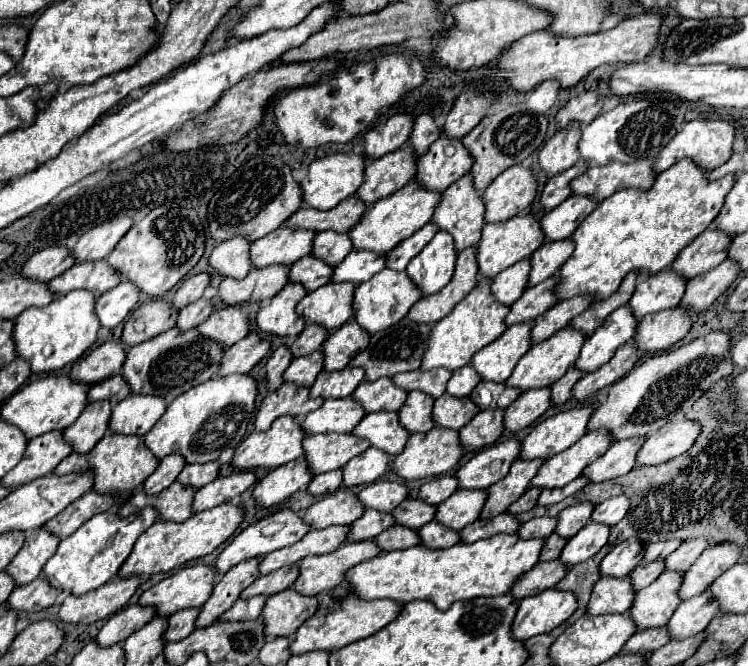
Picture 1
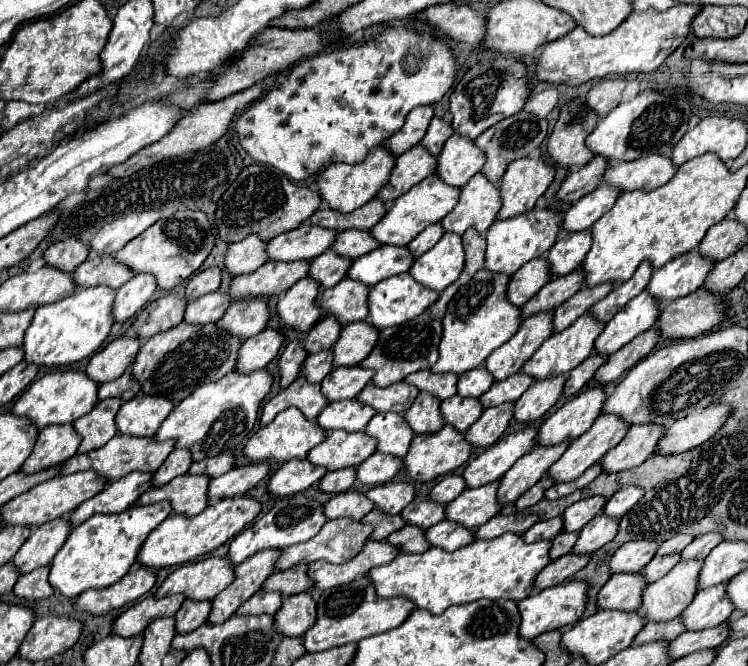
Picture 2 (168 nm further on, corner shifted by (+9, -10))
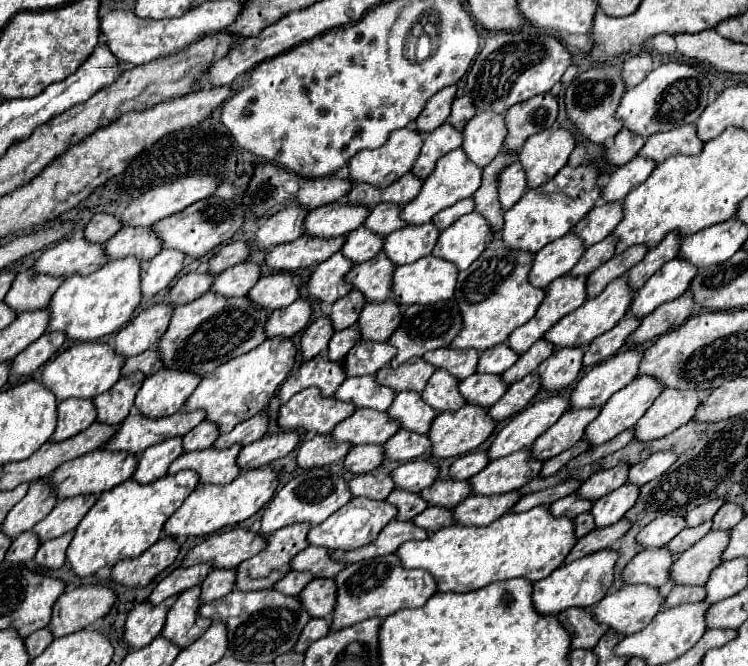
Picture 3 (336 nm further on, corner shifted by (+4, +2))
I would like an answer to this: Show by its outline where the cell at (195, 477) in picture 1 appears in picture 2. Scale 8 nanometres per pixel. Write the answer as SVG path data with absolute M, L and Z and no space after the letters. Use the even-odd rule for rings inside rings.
M224 452L222 456L214 456L202 462L194 462L190 468L190 474L206 474L210 478L216 478L228 470L234 468L234 454L232 452Z

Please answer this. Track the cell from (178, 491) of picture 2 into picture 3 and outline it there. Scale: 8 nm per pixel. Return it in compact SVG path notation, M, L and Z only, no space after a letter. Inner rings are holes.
M233 446L227 450L201 450L201 452L189 452L181 454L177 460L171 462L167 474L177 474L181 470L195 470L199 476L197 486L207 484L229 484L239 474L239 468L235 466L235 458L239 454L241 446Z

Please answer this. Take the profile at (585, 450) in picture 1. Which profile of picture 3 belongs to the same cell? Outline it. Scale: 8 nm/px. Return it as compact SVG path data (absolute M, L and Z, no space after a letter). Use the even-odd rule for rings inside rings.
M643 376L615 392L611 400L601 408L599 416L585 428L583 438L591 446L605 444L623 430L629 430L647 412L655 398L663 392L661 384L651 376Z

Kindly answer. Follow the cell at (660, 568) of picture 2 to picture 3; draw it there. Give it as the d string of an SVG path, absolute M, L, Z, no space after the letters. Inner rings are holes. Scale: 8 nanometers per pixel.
M705 522L703 526L697 526L697 528L685 528L685 530L681 530L669 544L667 544L667 550L669 552L673 552L673 554L681 554L681 552L685 552L687 548L691 548L697 540L701 540L707 532L709 532L709 528L711 528L711 522Z

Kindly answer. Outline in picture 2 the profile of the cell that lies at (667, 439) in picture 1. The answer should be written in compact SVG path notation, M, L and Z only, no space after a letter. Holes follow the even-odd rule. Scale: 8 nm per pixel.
M716 402L704 410L692 412L690 416L676 420L660 440L660 454L680 454L712 438L732 414L732 406Z

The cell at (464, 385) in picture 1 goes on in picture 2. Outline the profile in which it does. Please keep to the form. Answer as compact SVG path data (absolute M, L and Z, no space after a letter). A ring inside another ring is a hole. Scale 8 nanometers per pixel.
M478 366L474 370L468 370L468 372L460 374L458 394L460 396L476 396L476 398L480 398L492 384L494 384L492 374L484 366Z

